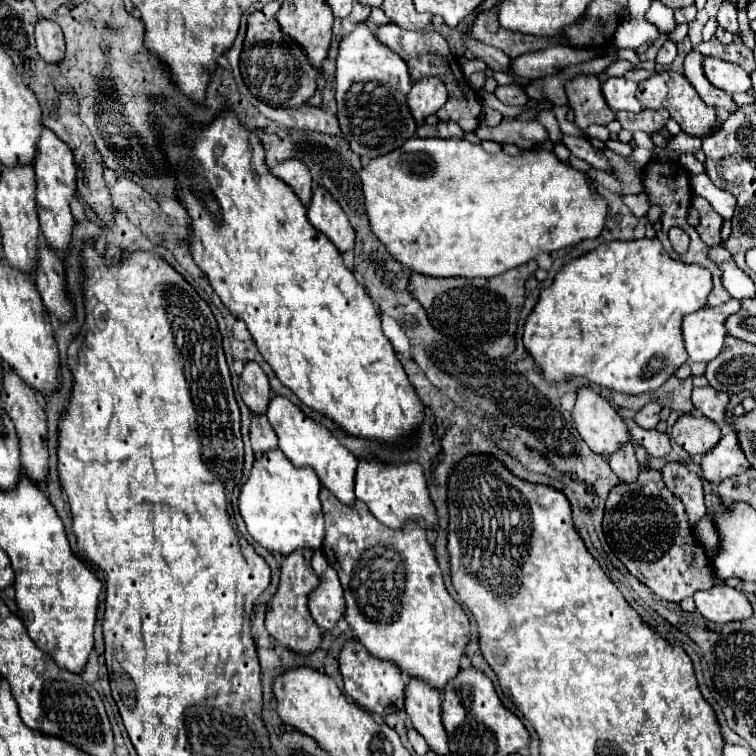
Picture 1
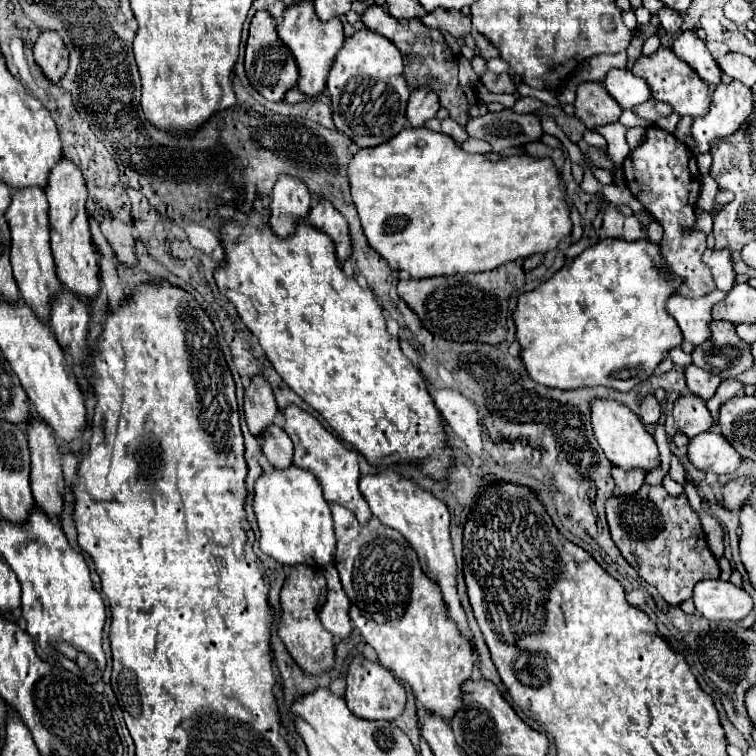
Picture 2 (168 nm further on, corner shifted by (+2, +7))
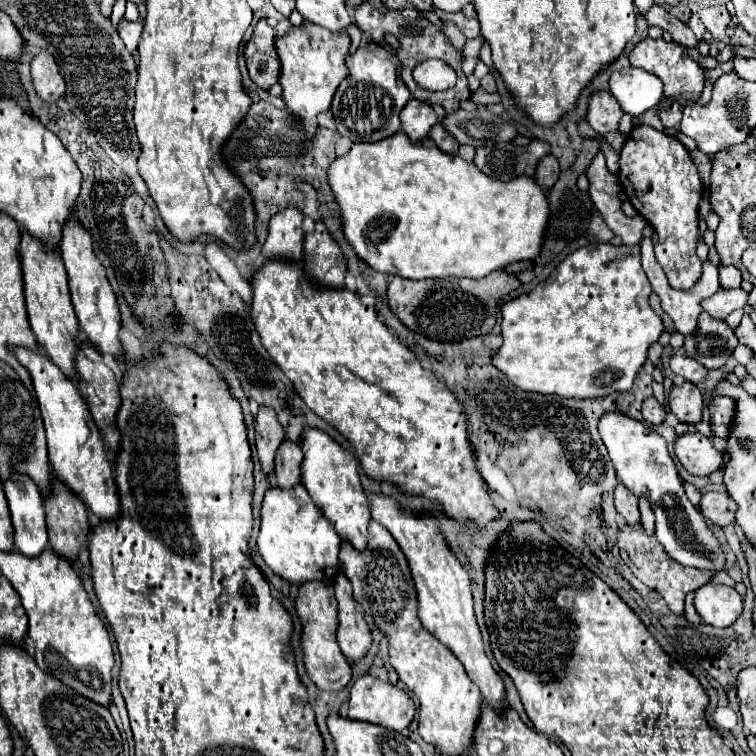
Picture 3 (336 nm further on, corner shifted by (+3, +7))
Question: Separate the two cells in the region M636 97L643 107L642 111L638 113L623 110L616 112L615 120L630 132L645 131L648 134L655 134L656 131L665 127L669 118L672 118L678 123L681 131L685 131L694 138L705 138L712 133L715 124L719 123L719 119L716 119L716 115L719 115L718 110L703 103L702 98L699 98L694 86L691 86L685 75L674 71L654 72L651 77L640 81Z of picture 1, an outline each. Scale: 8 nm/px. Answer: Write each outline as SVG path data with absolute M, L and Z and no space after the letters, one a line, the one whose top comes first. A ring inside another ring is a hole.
M674 71L654 72L651 77L640 81L636 97L643 108L666 109L670 114L670 118L678 123L681 131L685 131L686 134L694 136L694 138L705 138L712 133L715 124L719 123L719 119L716 119L716 115L719 115L718 110L703 103L702 98L699 98L694 86L691 86L685 75Z
M646 109L638 113L631 113L630 111L617 111L616 121L624 129L630 132L645 131L648 134L655 134L665 127L666 121L670 118L670 114L666 109Z

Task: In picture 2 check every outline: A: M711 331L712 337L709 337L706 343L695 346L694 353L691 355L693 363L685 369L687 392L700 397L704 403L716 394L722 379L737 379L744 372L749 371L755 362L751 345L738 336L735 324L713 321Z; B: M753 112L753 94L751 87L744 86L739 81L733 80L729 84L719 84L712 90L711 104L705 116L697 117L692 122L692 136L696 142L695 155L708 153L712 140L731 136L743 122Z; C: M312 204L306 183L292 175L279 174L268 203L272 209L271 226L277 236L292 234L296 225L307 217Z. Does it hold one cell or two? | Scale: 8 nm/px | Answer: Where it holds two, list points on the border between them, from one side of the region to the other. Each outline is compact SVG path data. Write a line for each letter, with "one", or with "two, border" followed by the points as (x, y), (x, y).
A: two, border (692, 363), (717, 375), (721, 379)
B: one
C: one

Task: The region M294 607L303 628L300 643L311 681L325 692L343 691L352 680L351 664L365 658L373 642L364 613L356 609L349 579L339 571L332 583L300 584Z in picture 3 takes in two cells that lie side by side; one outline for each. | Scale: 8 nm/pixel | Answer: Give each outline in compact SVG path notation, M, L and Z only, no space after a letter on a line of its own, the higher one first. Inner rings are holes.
M338 572L333 581L338 607L339 627L337 642L350 664L365 658L372 646L371 630L363 618L364 613L356 609L352 586L343 572Z
M311 581L311 583L300 584L294 607L303 628L300 643L303 647L304 663L311 681L317 685L317 688L325 692L343 691L352 680L352 669L348 658L345 658L337 642L339 620L333 582Z

